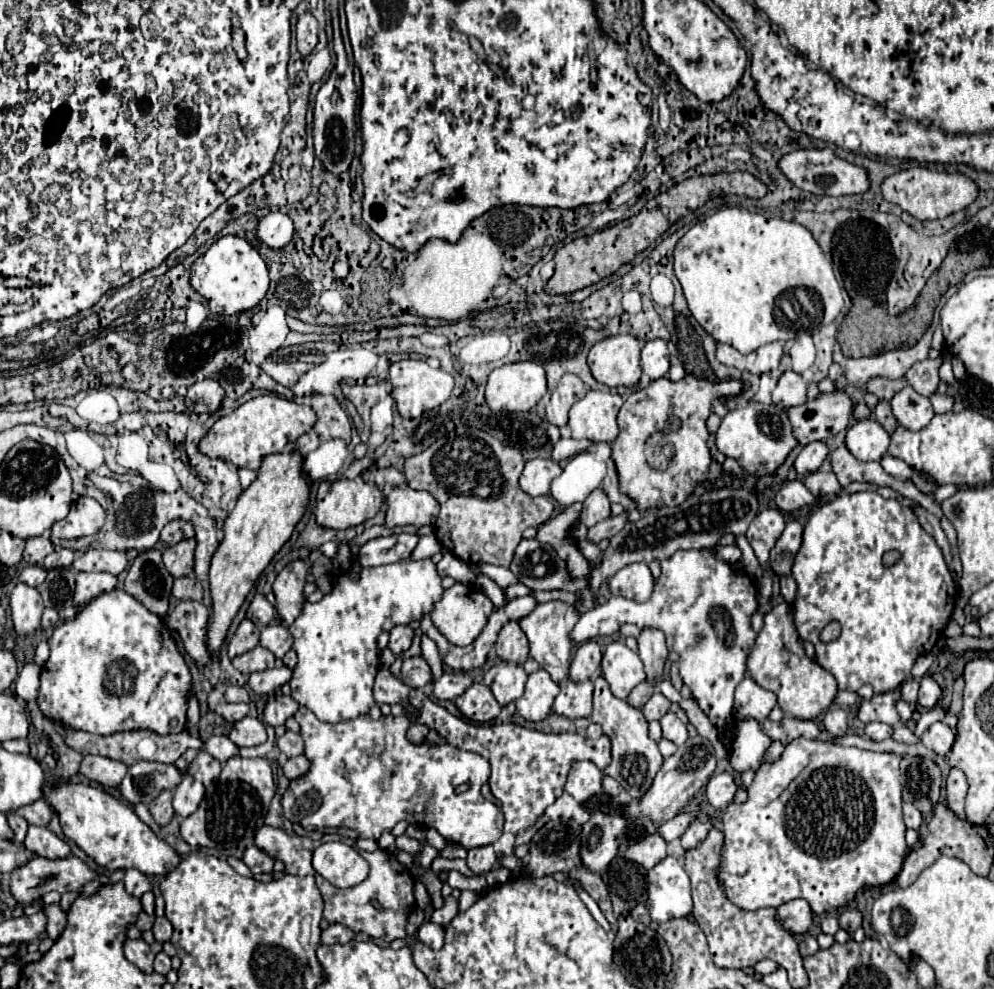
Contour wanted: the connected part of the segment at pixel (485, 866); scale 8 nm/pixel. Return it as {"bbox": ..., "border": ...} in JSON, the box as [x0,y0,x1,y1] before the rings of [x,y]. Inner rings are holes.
{"bbox":[467,844,497,874],"border":[[[491,844],[479,846],[479,848],[471,848],[469,854],[467,854],[467,866],[471,868],[473,874],[485,874],[495,864],[497,864],[497,854],[495,854]]]}

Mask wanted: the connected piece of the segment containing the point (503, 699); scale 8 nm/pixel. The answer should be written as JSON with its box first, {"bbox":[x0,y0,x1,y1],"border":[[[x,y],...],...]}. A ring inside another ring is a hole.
{"bbox":[483,662,527,706],"border":[[[499,662],[483,676],[483,682],[491,688],[501,706],[507,706],[509,702],[515,702],[523,696],[525,680],[527,674],[523,666],[511,662]]]}

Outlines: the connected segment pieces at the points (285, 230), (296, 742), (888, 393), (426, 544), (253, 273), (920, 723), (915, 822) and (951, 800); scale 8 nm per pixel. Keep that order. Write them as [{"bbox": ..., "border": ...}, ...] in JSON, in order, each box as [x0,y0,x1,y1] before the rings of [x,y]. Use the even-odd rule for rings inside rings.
[{"bbox":[257,210,293,248],"border":[[[271,210],[265,218],[259,220],[257,234],[261,242],[265,242],[271,248],[283,248],[293,238],[293,222],[287,214],[279,210]]]},{"bbox":[277,732,303,758],"border":[[[285,732],[279,740],[277,740],[277,746],[279,746],[279,750],[287,756],[287,758],[293,758],[293,756],[299,756],[299,754],[303,754],[303,738],[299,736],[299,734],[295,734],[295,732]]]},{"bbox":[867,378,905,400],"border":[[[875,378],[867,384],[867,392],[873,392],[879,400],[891,400],[895,392],[903,390],[905,388],[905,380],[899,378],[899,380],[889,380],[889,378]]]},{"bbox":[411,534,441,560],"border":[[[431,534],[431,536],[419,538],[419,544],[417,544],[415,550],[411,552],[411,558],[413,558],[413,560],[425,560],[425,558],[431,558],[433,554],[437,554],[439,550],[441,550],[441,544],[439,544],[437,536]]]},{"bbox":[191,236,269,314],"border":[[[223,236],[191,266],[191,286],[209,302],[213,314],[239,314],[255,308],[267,294],[269,272],[261,254],[239,236]]]},{"bbox":[913,708,946,738],"border":[[[934,708],[921,715],[921,718],[917,721],[915,728],[913,728],[913,734],[917,738],[921,738],[923,734],[932,724],[937,721],[941,721],[944,718],[946,711],[942,708]]]},{"bbox":[903,802,923,830],"border":[[[903,802],[903,816],[905,816],[907,828],[919,830],[919,826],[921,826],[921,822],[923,822],[923,816],[921,816],[921,812],[919,812],[915,806],[911,806],[909,802]]]},{"bbox":[947,770,967,820],"border":[[[951,770],[947,776],[947,804],[957,818],[965,820],[965,796],[967,796],[967,778],[959,770]]]}]

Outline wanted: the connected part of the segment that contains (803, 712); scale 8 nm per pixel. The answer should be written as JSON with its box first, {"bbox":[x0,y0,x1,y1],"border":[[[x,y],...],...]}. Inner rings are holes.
{"bbox":[747,602,837,720],"border":[[[787,602],[775,604],[773,610],[765,614],[765,626],[761,628],[755,640],[755,648],[749,654],[747,670],[761,688],[777,694],[779,706],[785,714],[801,720],[817,718],[833,704],[837,696],[837,680],[833,678],[833,674],[805,654],[803,642],[793,624],[791,604]]]}

